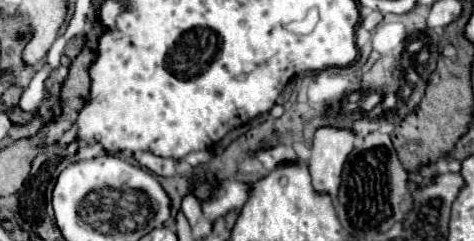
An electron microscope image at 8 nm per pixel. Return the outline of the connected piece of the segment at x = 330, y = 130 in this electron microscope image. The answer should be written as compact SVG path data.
M321 126L315 130L309 170L313 178L313 186L319 192L327 192L333 198L337 196L341 170L347 156L353 150L355 132L351 128L335 128L335 126Z

